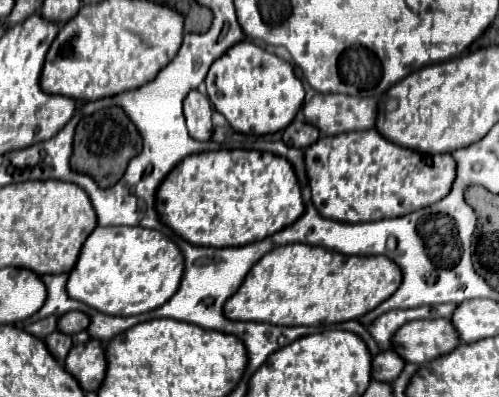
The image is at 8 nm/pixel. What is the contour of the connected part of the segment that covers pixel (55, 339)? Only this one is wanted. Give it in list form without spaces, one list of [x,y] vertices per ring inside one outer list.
[[[54,331],[54,333],[50,333],[44,341],[46,341],[48,349],[52,351],[52,355],[54,355],[60,363],[64,363],[66,355],[68,355],[68,351],[70,351],[70,347],[72,347],[72,337],[66,335],[66,333],[62,333],[62,331]]]

